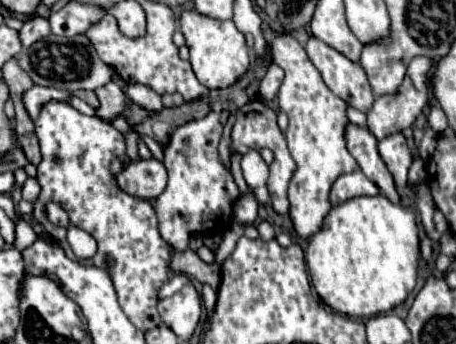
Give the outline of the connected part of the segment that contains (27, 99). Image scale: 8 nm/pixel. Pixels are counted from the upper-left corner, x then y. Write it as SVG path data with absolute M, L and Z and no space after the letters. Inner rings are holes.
M34 85L32 89L28 89L24 93L24 105L26 105L26 111L30 113L30 117L36 119L40 113L38 109L42 109L44 103L48 103L48 101L70 101L70 97L72 97L72 93L68 93L68 91Z

